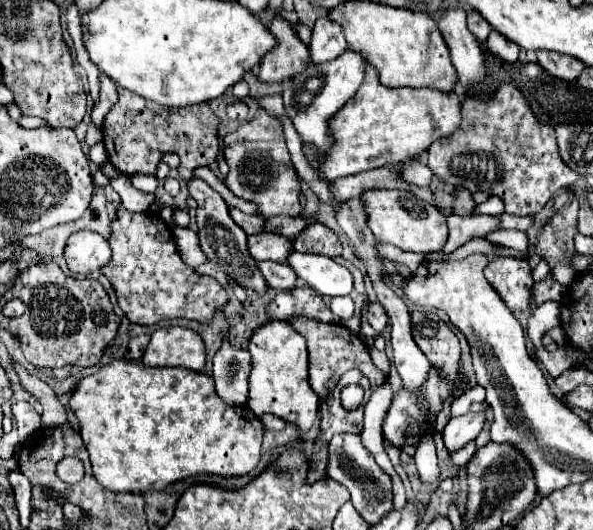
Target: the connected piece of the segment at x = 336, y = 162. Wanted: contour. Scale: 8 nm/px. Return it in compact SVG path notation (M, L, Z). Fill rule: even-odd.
M366 63L360 89L342 111L330 119L330 131L336 139L334 147L326 153L324 161L314 161L312 165L324 179L338 179L420 157L430 143L452 135L460 127L460 107L460 99L454 91L384 87L378 79L378 71Z

